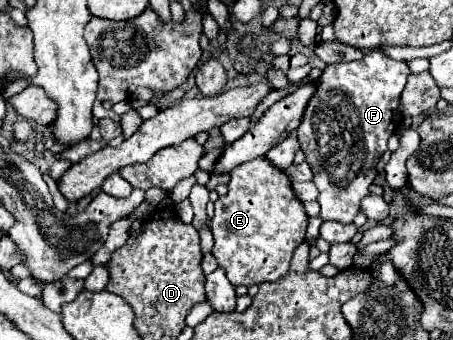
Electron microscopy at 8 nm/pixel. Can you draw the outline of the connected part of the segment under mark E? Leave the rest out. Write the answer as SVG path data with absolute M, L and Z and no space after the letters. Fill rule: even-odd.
M267 155L241 163L231 171L231 181L227 183L229 191L227 195L219 197L215 201L215 215L211 219L211 233L215 239L213 255L227 271L227 279L233 285L259 285L263 281L279 281L287 275L293 251L299 247L299 243L305 241L305 229L307 229L307 213L303 207L303 201L295 195L293 183L285 171L281 171L277 165L271 163Z

